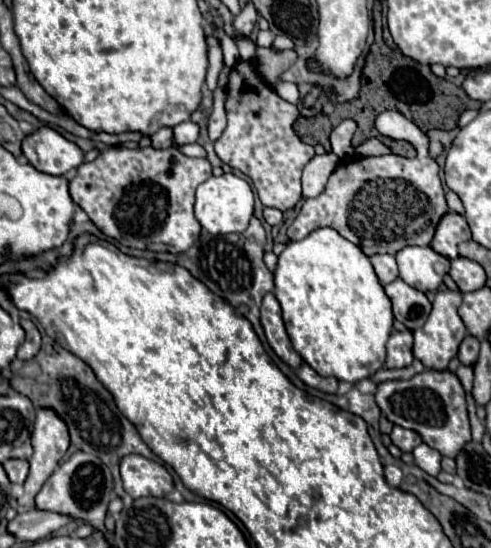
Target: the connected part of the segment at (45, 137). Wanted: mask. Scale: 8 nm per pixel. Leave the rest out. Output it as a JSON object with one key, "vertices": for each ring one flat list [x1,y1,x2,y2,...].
{"vertices":[[47,125,23,139,23,155,47,175,65,175,83,163,83,151]]}

